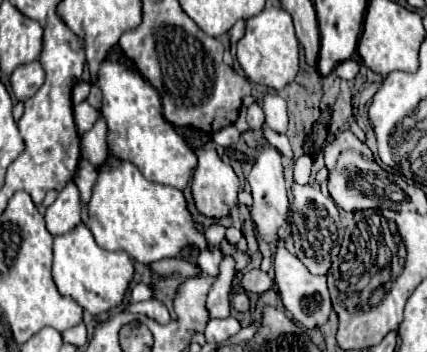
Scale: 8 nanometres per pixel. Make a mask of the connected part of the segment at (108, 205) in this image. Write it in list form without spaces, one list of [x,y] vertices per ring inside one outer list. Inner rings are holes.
[[[123,161],[99,171],[87,213],[87,225],[97,245],[107,251],[125,251],[139,263],[173,259],[185,247],[193,247],[197,251],[211,249],[203,235],[203,225],[193,219],[187,207],[183,191],[147,181],[133,163]]]

